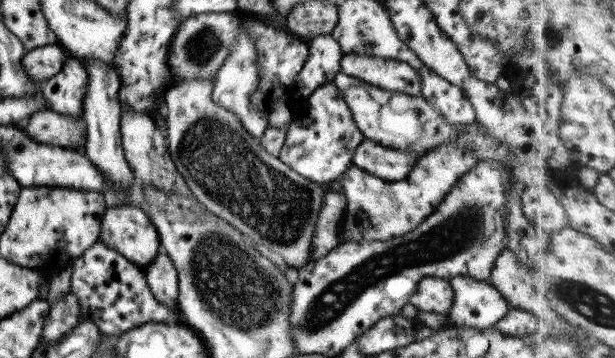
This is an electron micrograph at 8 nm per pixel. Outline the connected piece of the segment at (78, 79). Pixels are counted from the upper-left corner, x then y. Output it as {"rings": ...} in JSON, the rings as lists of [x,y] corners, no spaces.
{"rings":[[[70,55],[65,57],[63,69],[41,84],[49,109],[77,122],[84,121],[84,101],[89,85],[89,72],[83,63]]]}

